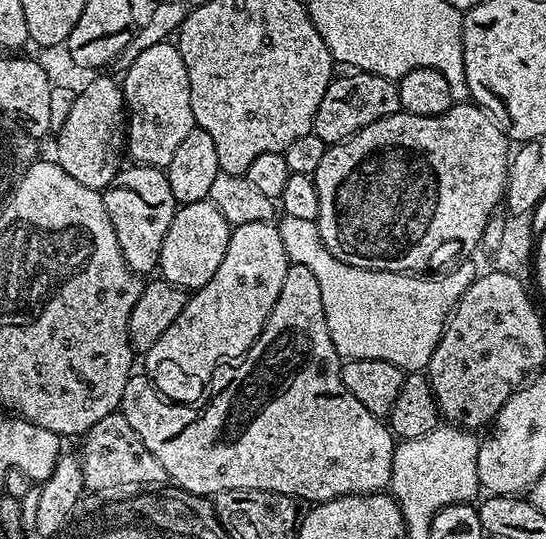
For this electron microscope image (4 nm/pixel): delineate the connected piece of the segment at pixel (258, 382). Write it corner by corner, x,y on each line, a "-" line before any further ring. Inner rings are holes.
291,263
288,266
285,281
281,281
281,293
269,313
267,324
263,326
262,333
257,337
255,344
238,361
232,362
230,365
216,367
209,384
209,394
202,405
173,403
159,394
158,389
151,384
151,380
147,378
146,374
135,373
125,385
125,393
121,393
119,410
122,411
125,421
129,421
129,425
133,425
137,437
141,437
141,441
145,441
145,449
149,449
149,453
153,453
153,457
157,457
157,461
161,461
161,465
165,465
168,480
172,484
176,483
174,485
176,488
189,494
213,497
217,493
229,489
272,491
282,495
292,495
297,501
308,499
308,504
314,505
346,495
373,495
382,492
391,481
393,453
397,446
397,440
392,435
390,426
380,416
369,413
369,409
365,409
365,405
361,405
361,401
357,401
357,397
353,397
353,393
349,393
349,389
345,389
341,356
337,353
331,340
329,325
325,321
325,309
321,305
321,288
317,285
317,277
313,277
313,272
310,269
305,269
305,265

